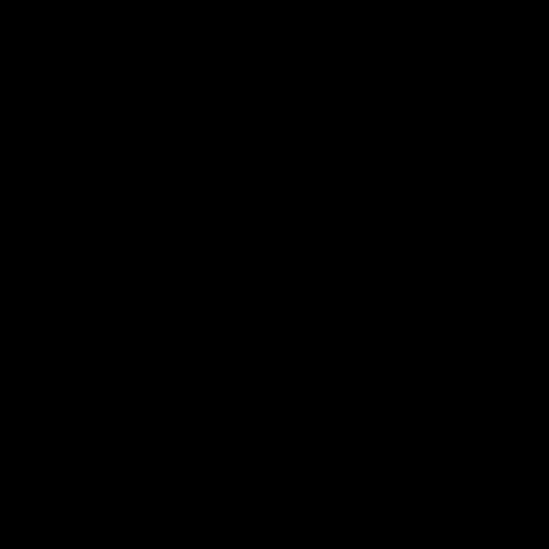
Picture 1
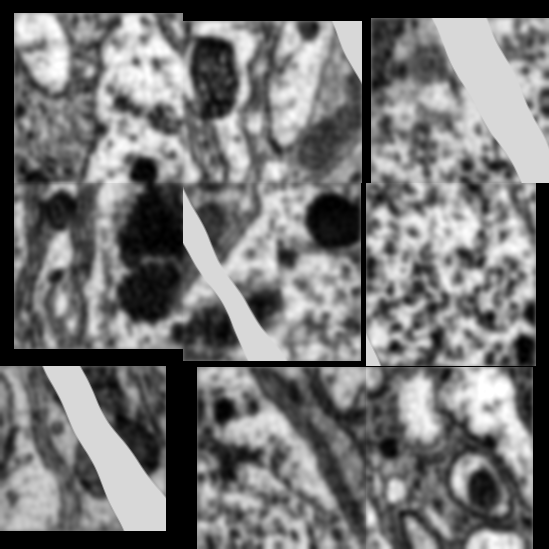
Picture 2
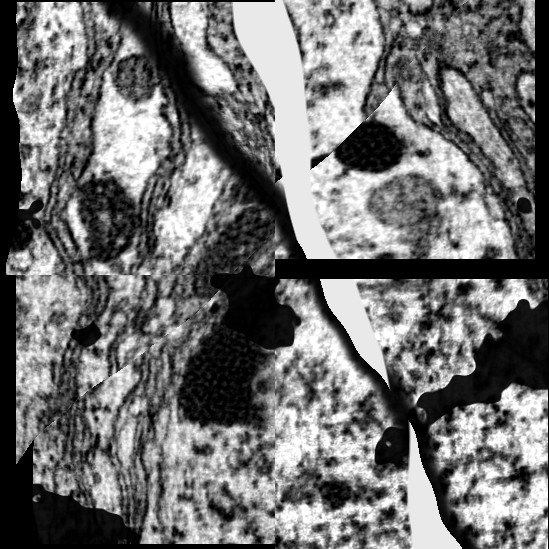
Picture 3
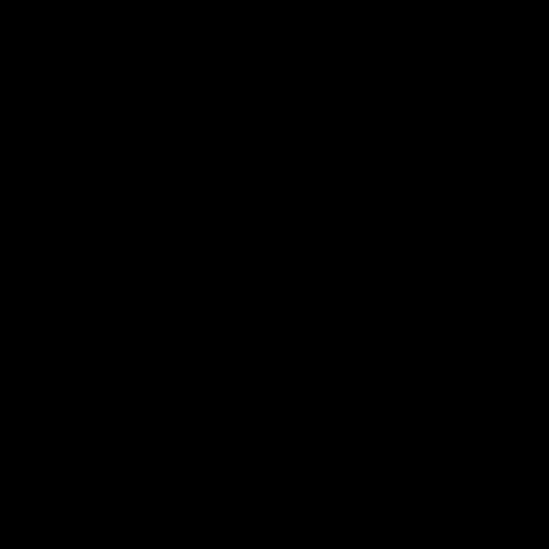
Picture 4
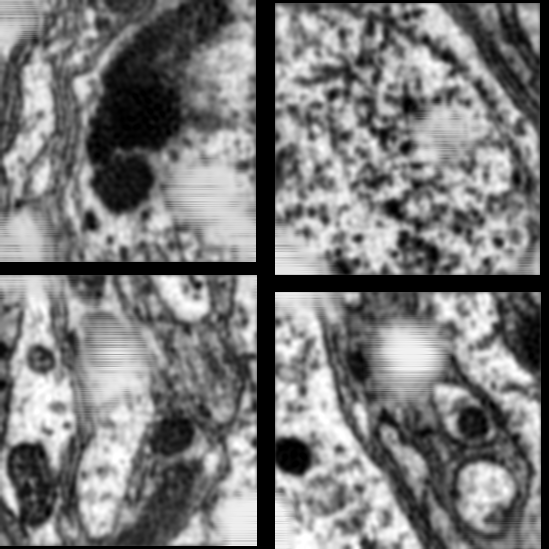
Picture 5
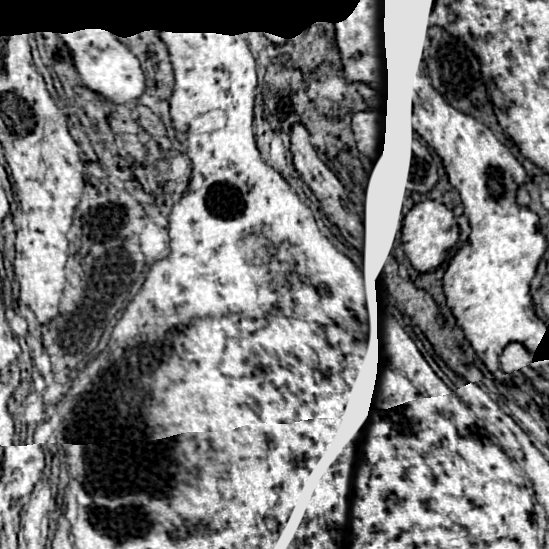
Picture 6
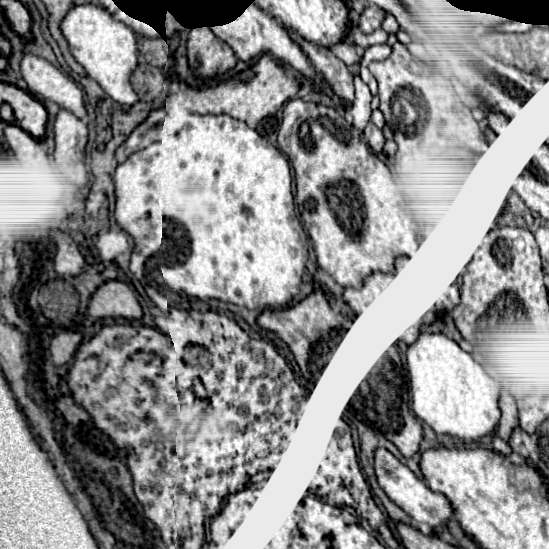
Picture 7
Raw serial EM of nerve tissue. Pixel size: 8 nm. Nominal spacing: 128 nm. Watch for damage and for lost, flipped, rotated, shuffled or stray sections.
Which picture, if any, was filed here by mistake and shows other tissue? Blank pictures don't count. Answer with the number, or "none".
7

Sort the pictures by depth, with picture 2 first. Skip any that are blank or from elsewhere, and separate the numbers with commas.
2, 5, 6, 3

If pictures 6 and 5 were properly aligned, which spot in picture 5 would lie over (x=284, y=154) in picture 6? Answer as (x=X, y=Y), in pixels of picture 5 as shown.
(x=358, y=410)

